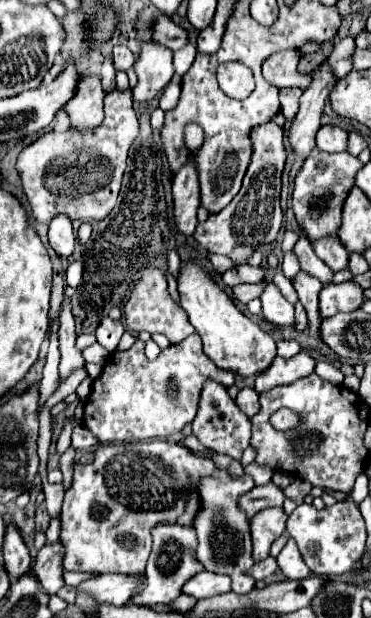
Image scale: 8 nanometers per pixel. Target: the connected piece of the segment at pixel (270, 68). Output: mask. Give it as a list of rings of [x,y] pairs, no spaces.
[[[281,50],[273,53],[265,63],[263,63],[263,77],[267,83],[283,89],[283,87],[301,87],[307,89],[311,85],[311,77],[317,71],[317,67],[305,75],[297,71],[297,63],[300,55],[296,50]]]

